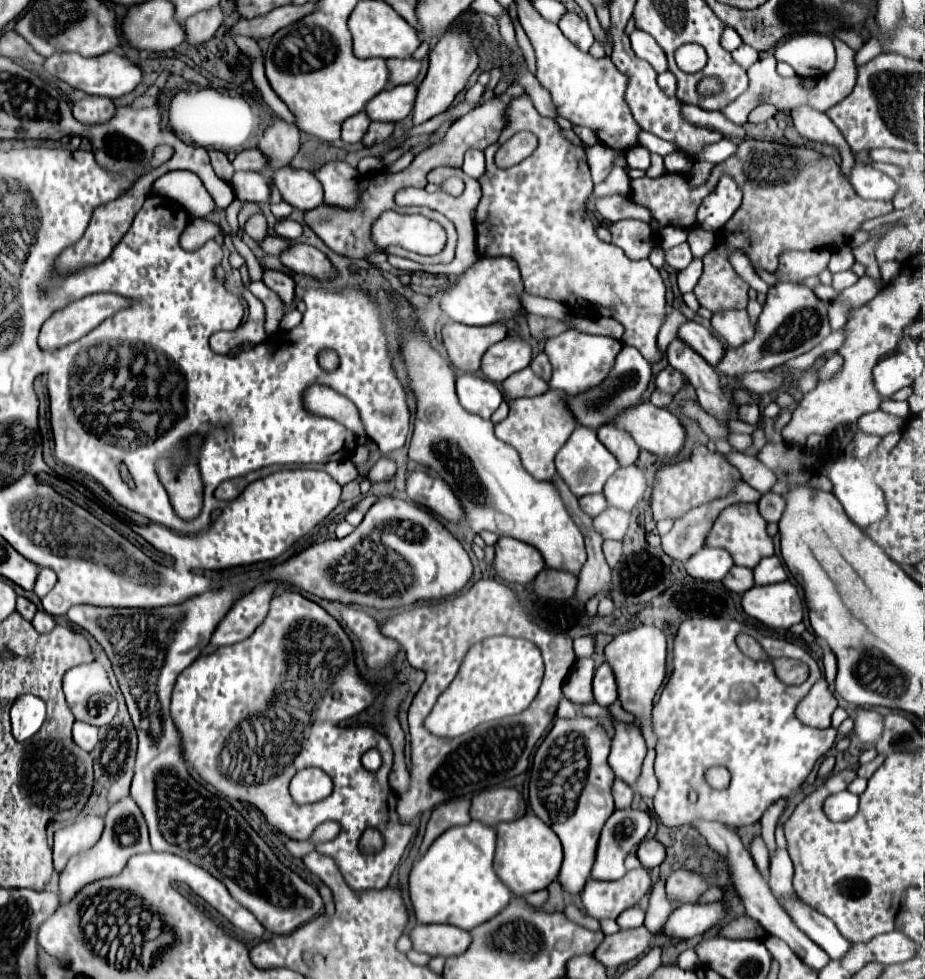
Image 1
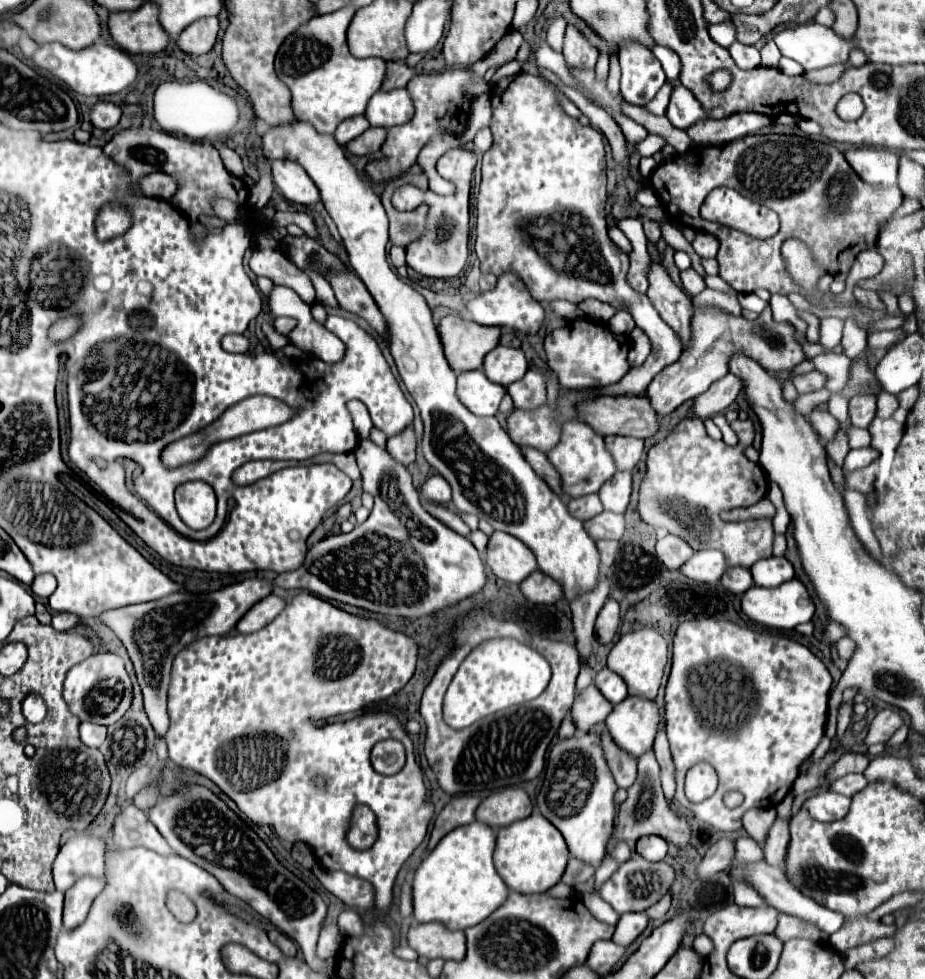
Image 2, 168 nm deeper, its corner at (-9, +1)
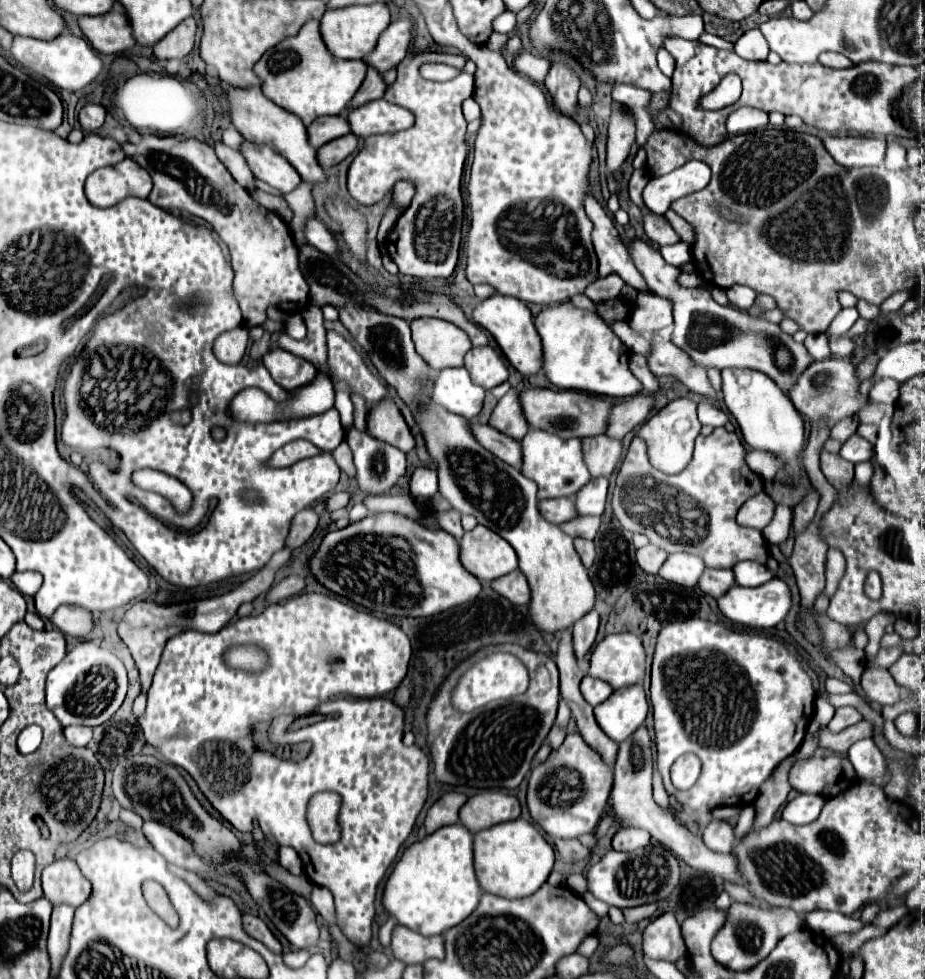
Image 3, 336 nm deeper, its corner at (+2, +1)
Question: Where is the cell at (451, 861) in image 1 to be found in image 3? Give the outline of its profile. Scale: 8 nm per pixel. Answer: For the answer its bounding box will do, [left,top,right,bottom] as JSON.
[383,824,483,936]

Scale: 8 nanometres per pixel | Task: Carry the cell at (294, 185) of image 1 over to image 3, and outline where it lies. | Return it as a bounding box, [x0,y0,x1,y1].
[241,142,301,194]

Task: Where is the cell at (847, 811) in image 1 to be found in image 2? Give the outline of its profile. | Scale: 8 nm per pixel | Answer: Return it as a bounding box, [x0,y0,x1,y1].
[804,790,850,822]

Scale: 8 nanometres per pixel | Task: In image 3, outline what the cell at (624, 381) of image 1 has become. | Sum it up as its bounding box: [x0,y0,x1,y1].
[627,294,673,334]

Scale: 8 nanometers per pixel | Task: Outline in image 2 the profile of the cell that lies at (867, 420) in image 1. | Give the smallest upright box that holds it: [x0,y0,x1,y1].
[868,418,904,448]

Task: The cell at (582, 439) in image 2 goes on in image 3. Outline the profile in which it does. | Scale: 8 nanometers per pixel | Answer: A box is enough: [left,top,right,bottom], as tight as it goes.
[521,428,591,500]

